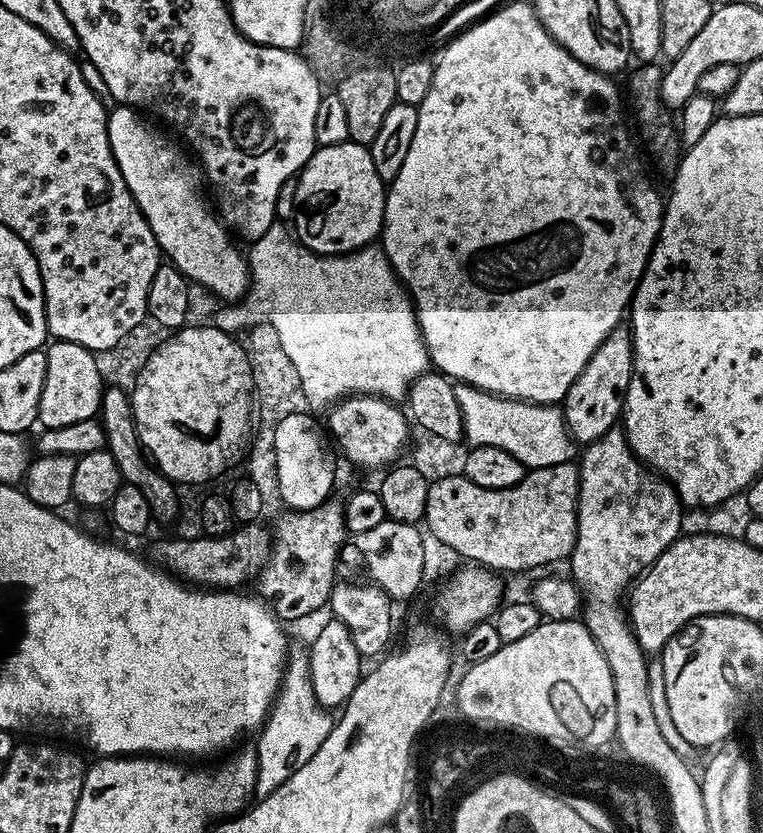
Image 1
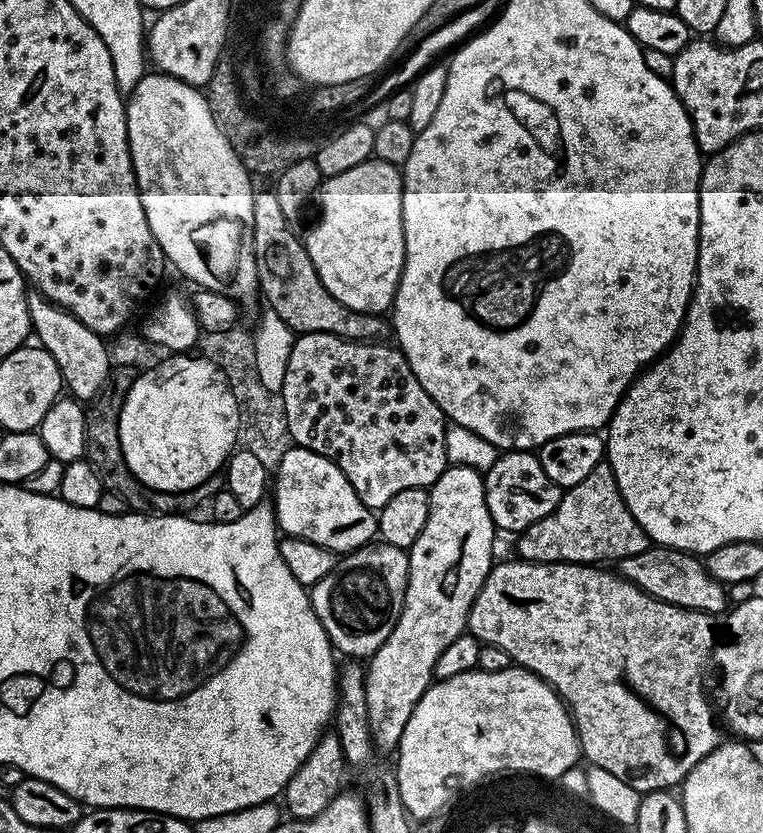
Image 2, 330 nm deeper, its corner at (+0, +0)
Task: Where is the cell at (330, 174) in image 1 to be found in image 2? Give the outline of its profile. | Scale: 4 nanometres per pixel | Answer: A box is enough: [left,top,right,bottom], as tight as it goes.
[303,158,404,314]

